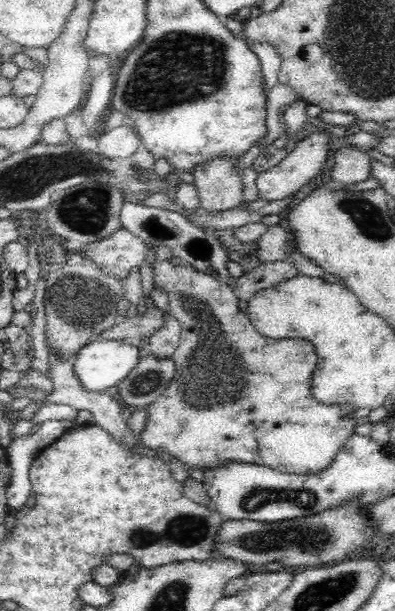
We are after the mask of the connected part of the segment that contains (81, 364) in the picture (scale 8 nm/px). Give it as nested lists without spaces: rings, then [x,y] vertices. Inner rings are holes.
[[[92,339],[74,360],[73,373],[77,381],[89,392],[103,393],[107,388],[115,387],[140,360],[137,344],[134,341]]]

